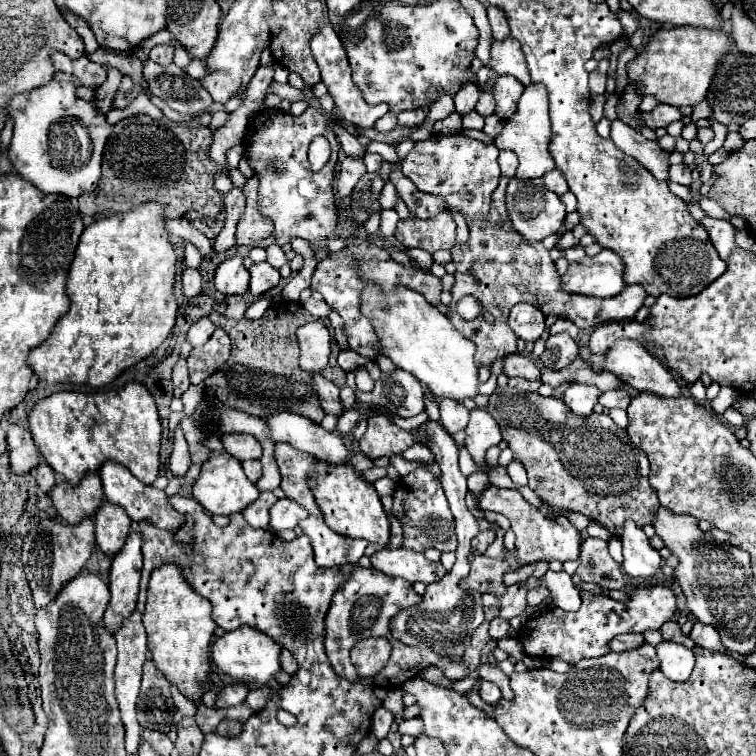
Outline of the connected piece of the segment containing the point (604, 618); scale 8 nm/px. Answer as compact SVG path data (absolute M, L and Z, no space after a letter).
M661 584L639 588L627 596L625 602L617 602L605 594L581 592L581 608L577 612L565 612L561 608L545 610L535 618L529 618L519 628L519 642L525 654L533 658L561 658L569 664L577 664L583 658L597 658L609 650L609 642L625 632L659 630L667 620L673 618L677 600L675 594Z

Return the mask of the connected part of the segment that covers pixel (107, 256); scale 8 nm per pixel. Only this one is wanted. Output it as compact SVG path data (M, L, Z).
M155 202L137 206L137 210L115 214L89 224L77 244L71 270L67 274L65 294L71 300L69 312L55 324L43 346L29 352L27 364L33 374L47 384L77 384L103 388L137 362L151 356L175 326L177 302L173 296L177 254L163 226L163 208Z

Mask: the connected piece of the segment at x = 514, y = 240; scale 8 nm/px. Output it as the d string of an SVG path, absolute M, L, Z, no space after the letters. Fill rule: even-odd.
M509 150L501 152L499 166L501 166L501 180L499 180L497 190L493 192L489 214L483 220L467 222L469 240L465 244L455 244L451 250L453 262L457 266L457 272L455 272L457 282L451 290L453 304L449 304L449 310L451 310L449 318L451 318L453 326L477 346L477 352L475 352L477 366L491 366L497 358L517 352L517 344L515 344L517 336L513 334L513 330L507 324L509 310L517 302L529 302L535 308L539 308L545 316L553 314L553 316L567 318L577 328L597 328L611 320L631 320L647 296L647 292L637 284L625 286L625 290L621 290L621 294L611 296L611 298L577 296L577 294L567 294L561 290L559 274L555 272L555 264L549 256L549 250L545 250L545 246L541 242L523 240L521 234L517 230L513 230L513 224L509 222L509 214L507 214L503 198L505 198L505 188L507 188L509 180L515 176L517 156ZM463 296L475 296L481 302L483 312L489 314L489 320L485 316L479 316L477 320L465 322L455 312L457 302Z

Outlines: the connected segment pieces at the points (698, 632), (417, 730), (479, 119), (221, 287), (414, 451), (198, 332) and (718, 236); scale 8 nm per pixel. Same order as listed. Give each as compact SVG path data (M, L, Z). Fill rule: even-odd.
M695 622L693 630L691 630L691 638L695 640L696 645L703 646L703 648L711 648L711 650L717 650L717 652L727 652L727 654L731 654L731 658L737 658L739 662L745 660L745 656L741 656L741 654L733 654L733 652L729 652L729 650L723 648L721 638L719 638L719 634L717 634L717 630L715 630L713 626Z
M421 718L401 720L399 732L401 732L401 734L409 734L409 736L419 736L419 734L423 734L423 722L421 722Z
M476 111L470 112L462 117L463 129L482 130L485 124L484 116L478 114Z
M241 256L225 260L213 278L213 284L223 294L245 294L249 290L249 270L243 266Z
M413 444L413 446L409 446L409 450L405 450L401 456L403 456L405 460L415 460L415 462L425 462L425 464L435 462L431 450L429 450L427 446L421 446L421 444Z
M203 316L199 322L195 322L193 326L191 326L191 330L187 332L187 342L191 344L191 346L201 346L201 344L205 344L207 340L209 340L209 336L213 334L213 330L215 330L215 326L213 326L213 322L207 318L207 316Z
M709 216L701 218L699 222L707 228L709 238L713 242L713 246L717 248L719 256L723 260L727 260L731 250L735 248L735 230L733 230L733 226L725 220L715 220L715 218L709 218Z

